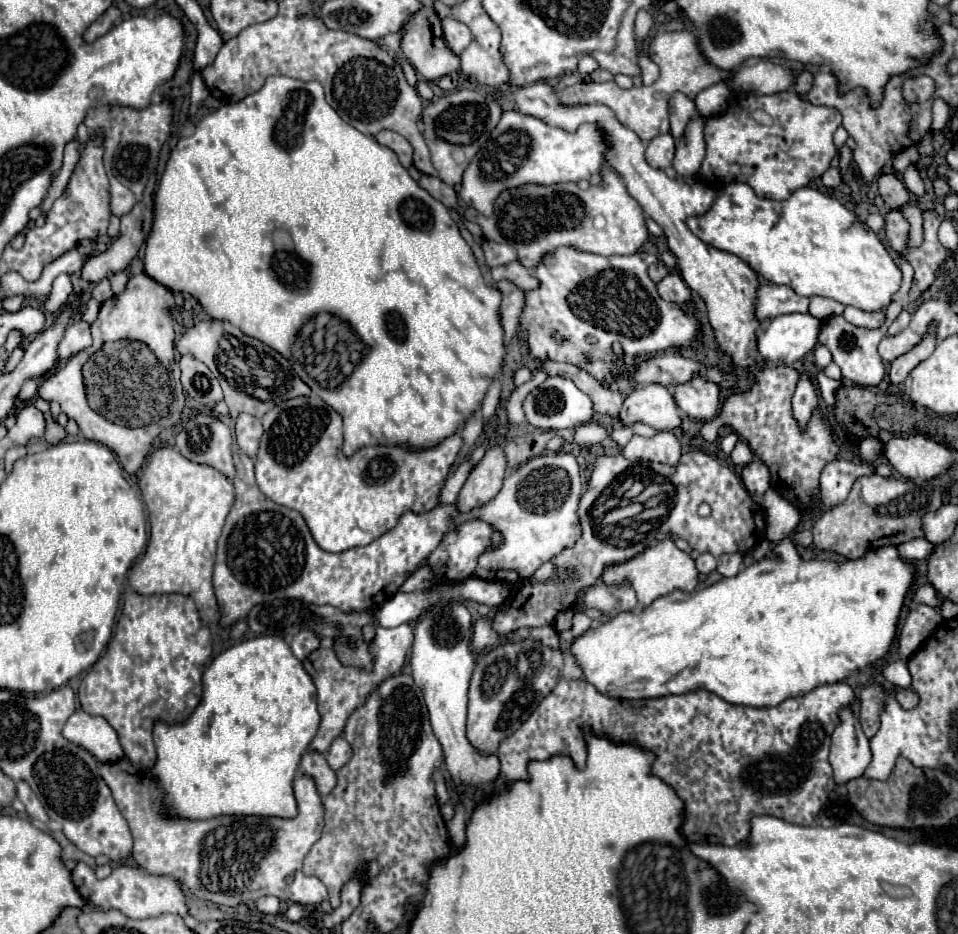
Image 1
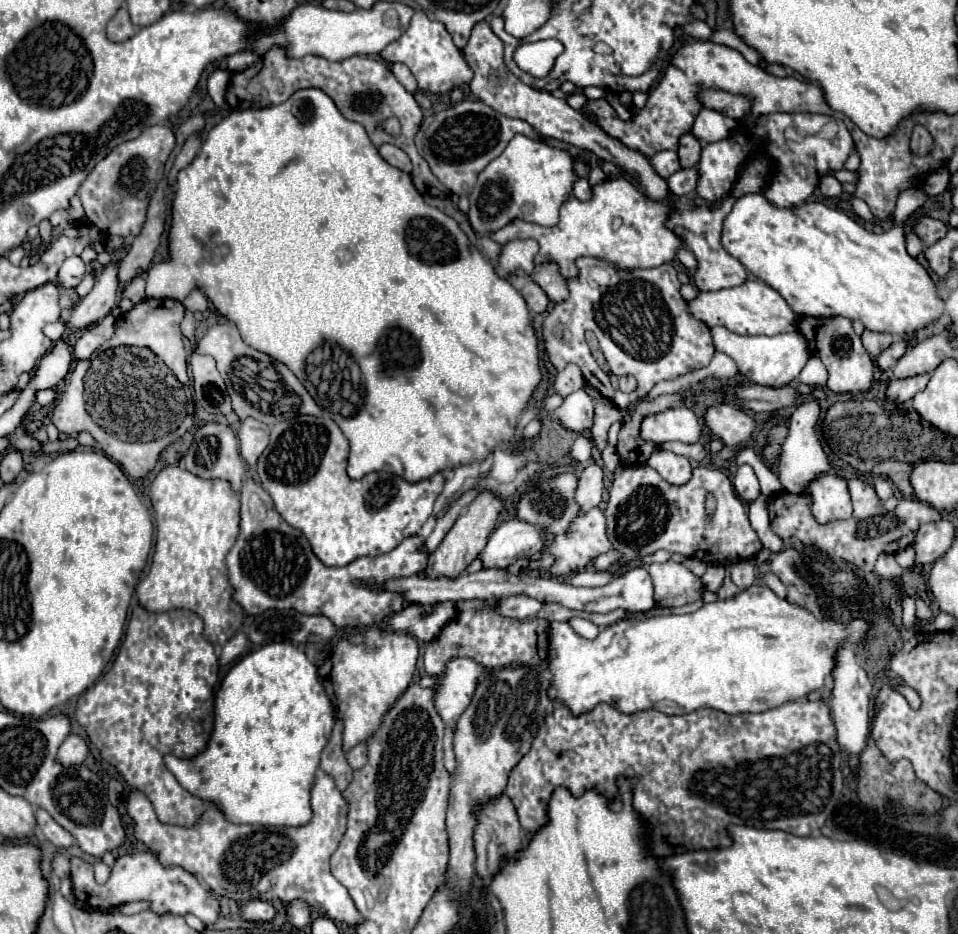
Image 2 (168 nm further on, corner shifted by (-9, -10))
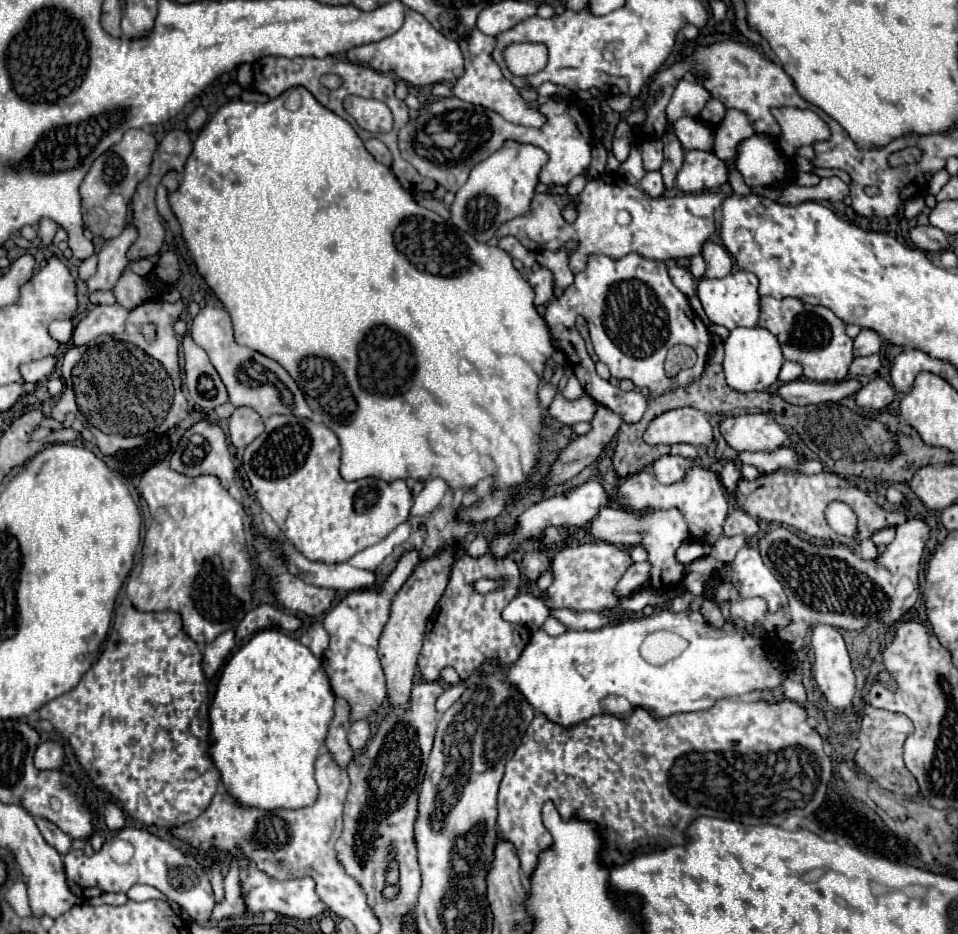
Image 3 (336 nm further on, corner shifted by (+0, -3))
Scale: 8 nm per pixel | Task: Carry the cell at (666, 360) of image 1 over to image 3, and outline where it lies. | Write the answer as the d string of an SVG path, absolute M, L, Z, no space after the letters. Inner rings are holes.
M847 379L843 383L815 383L815 381L793 381L783 383L777 393L793 403L793 405L809 405L809 403L823 403L823 401L839 401L841 397L849 397L855 393L855 389L861 389L859 381Z

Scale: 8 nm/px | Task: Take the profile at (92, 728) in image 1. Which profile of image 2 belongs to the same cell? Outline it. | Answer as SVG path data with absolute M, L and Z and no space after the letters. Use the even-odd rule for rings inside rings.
M68 736L68 738L62 742L56 760L58 760L62 766L68 768L68 766L80 766L86 756L88 756L88 746L86 746L86 742L84 742L80 736Z

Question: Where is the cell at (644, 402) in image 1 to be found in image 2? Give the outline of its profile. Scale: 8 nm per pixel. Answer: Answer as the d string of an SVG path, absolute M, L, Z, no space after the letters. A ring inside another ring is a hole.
M682 404L678 408L670 408L666 412L644 418L640 436L654 444L672 440L694 444L702 438L702 422L690 408Z

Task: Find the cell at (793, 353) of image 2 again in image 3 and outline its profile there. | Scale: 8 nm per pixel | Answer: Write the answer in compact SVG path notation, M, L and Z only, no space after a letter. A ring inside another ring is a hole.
M737 327L729 333L729 337L725 341L721 341L717 335L713 335L713 337L725 349L723 369L725 369L725 379L731 389L735 389L735 391L765 391L777 381L777 375L785 363L785 357L783 357L777 337L771 331L767 331L763 327L755 327L755 329Z

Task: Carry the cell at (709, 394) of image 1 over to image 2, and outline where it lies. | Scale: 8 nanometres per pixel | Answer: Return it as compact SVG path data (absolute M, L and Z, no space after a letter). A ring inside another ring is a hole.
M730 404L708 408L704 422L726 446L740 446L748 442L756 430L756 422Z

